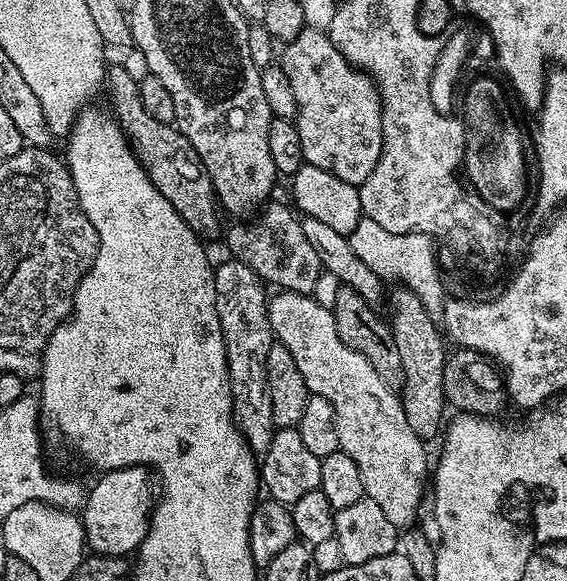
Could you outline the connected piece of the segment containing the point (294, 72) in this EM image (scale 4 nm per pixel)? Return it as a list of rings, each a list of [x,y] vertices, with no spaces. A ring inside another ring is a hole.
[[[312,26],[293,40],[286,41],[281,52],[281,63],[285,74],[289,74],[289,86],[293,86],[293,98],[297,98],[297,114],[295,125],[297,134],[301,134],[301,150],[304,161],[313,166],[321,166],[321,170],[329,170],[329,174],[337,174],[341,182],[360,185],[373,174],[373,166],[381,158],[383,145],[383,103],[379,97],[379,88],[366,72],[353,68],[351,64],[333,46],[330,35],[326,31],[318,32]]]

